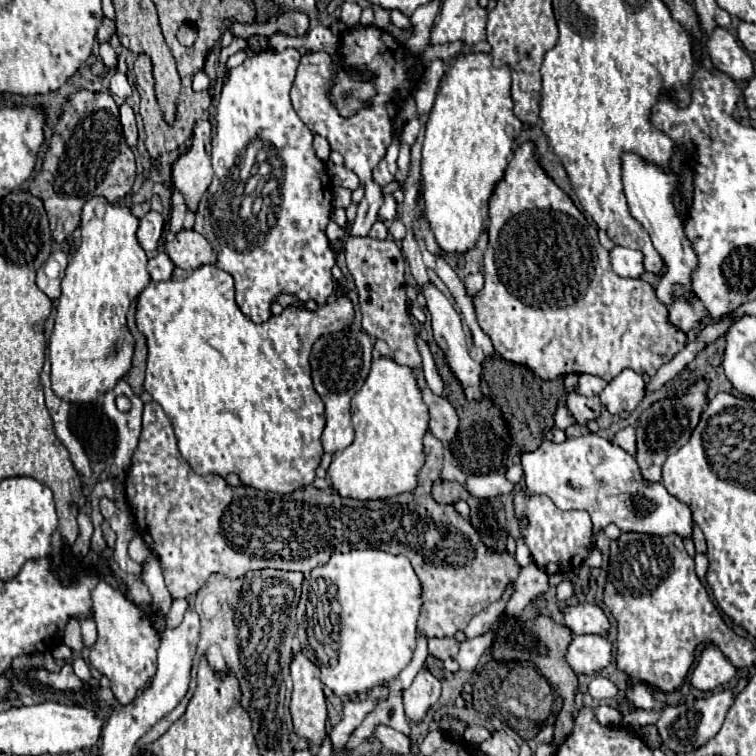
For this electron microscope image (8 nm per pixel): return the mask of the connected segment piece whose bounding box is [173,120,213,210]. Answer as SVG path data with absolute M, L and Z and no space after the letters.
M199 120L193 130L193 144L173 164L173 186L183 192L189 210L197 210L197 204L213 180L211 160L205 152L205 145L211 141L211 124Z

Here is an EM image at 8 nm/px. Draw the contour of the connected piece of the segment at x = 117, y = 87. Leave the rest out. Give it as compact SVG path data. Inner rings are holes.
M123 76L123 82L111 82L111 92L117 94L121 100L127 100L131 96L131 84Z

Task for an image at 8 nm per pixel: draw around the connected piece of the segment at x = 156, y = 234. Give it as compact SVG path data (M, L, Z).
M149 210L143 218L141 218L141 224L139 224L139 230L137 230L137 240L141 244L141 248L149 254L149 252L155 252L157 250L157 244L159 244L159 238L163 234L163 216L155 210Z

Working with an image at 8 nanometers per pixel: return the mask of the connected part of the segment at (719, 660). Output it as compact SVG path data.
M707 644L699 652L699 658L691 674L691 684L701 692L709 692L717 686L727 684L733 676L735 666L727 660L727 656L713 644Z

